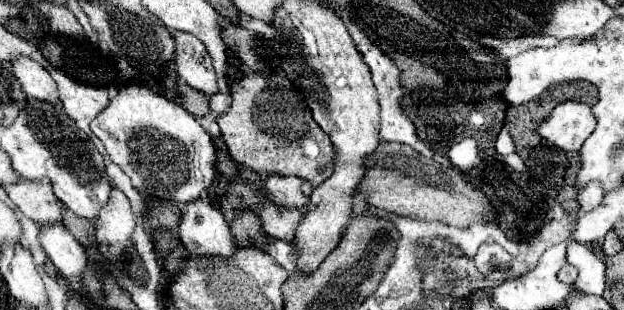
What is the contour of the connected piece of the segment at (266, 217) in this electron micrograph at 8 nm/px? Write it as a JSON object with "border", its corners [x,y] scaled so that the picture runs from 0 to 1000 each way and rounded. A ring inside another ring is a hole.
{"border":[[[421,658],[415,677],[418,716],[421,716],[421,742],[441,768],[441,774],[457,774],[457,781],[470,781],[473,774],[473,742],[479,729],[479,716],[486,710],[486,684],[473,677],[473,671],[444,671],[438,658]]]}

